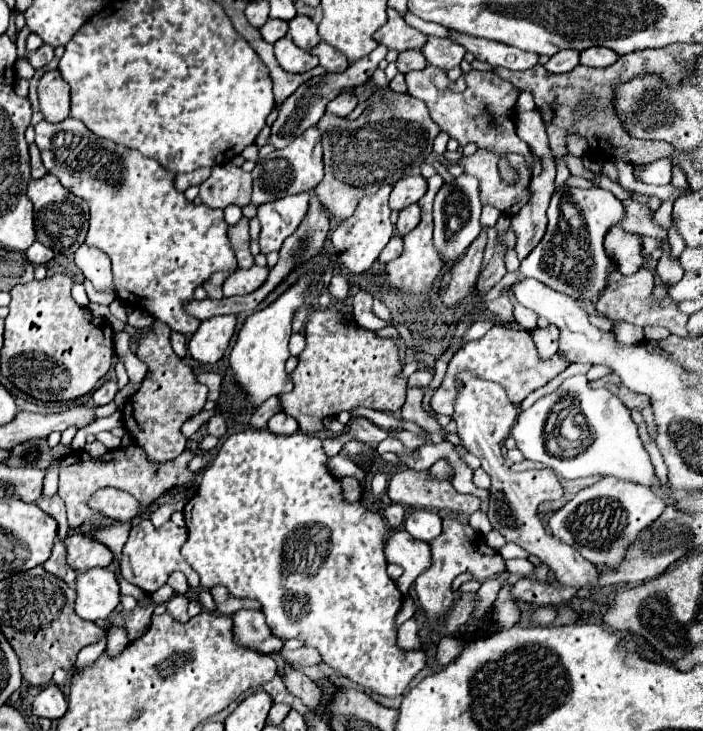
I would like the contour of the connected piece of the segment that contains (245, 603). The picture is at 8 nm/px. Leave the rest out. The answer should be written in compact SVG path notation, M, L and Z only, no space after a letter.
M215 586L211 588L211 596L215 600L215 606L217 606L217 612L219 614L225 614L225 616L231 616L239 610L245 610L245 608L251 608L251 610L257 610L261 608L261 604L257 600L241 600L241 598L235 598L229 594L229 590L225 586Z

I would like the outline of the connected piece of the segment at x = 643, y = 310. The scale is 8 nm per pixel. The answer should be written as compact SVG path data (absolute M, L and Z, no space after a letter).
M641 268L639 272L631 274L631 276L623 276L621 272L613 270L607 278L607 286L605 290L601 292L601 296L597 298L595 302L595 308L613 318L613 320L625 320L625 322L631 322L635 326L665 326L671 334L677 334L677 336L687 336L687 316L681 314L677 310L677 304L673 304L669 298L663 300L663 304L659 306L655 300L653 300L653 274L645 268Z

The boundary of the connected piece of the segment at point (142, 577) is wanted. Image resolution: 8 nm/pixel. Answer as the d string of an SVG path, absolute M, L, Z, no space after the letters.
M141 518L139 522L135 522L135 524L131 526L129 540L127 540L127 544L123 546L121 576L123 576L127 582L131 582L131 584L135 584L135 586L139 586L141 590L145 590L145 592L151 594L151 592L159 590L159 588L167 582L167 578L169 578L171 572L181 570L181 572L187 576L189 584L191 584L193 588L197 588L197 586L199 586L197 572L185 562L185 558L183 558L181 552L179 552L181 546L185 544L185 538L187 538L187 530L175 526L173 522L165 522L159 530L155 530L153 524L149 522L149 518Z

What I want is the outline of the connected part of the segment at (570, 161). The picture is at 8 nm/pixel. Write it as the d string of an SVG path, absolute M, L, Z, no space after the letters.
M567 154L567 156L565 156L565 164L567 164L567 168L569 168L569 172L571 172L573 176L583 176L583 178L593 180L593 174L583 166L583 160L581 160L581 158L577 158L577 156L573 156L573 154Z

